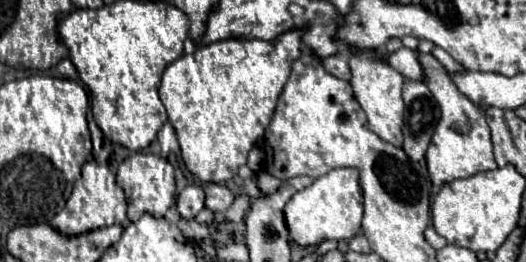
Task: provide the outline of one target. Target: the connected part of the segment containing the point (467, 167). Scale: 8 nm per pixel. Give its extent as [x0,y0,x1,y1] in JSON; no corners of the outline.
[417,52,497,186]

